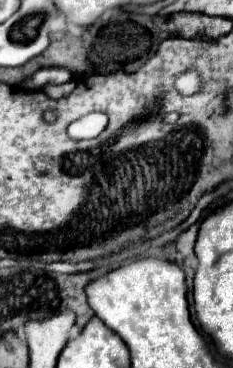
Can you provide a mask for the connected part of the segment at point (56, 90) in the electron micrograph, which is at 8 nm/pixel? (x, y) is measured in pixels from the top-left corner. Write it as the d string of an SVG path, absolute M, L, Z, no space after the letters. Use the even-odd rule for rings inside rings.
M46 84L42 90L50 96L50 98L62 98L64 94L70 94L70 90L76 84Z

